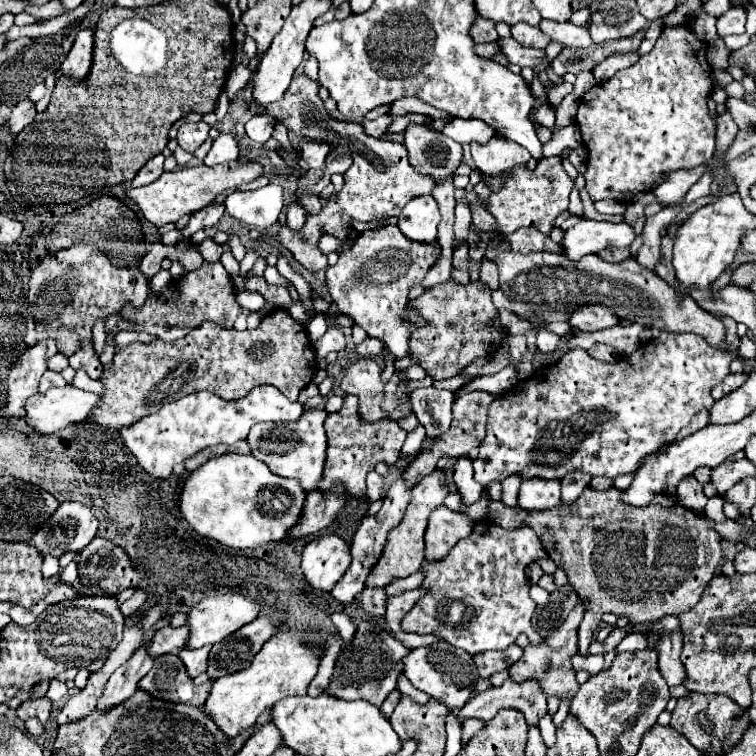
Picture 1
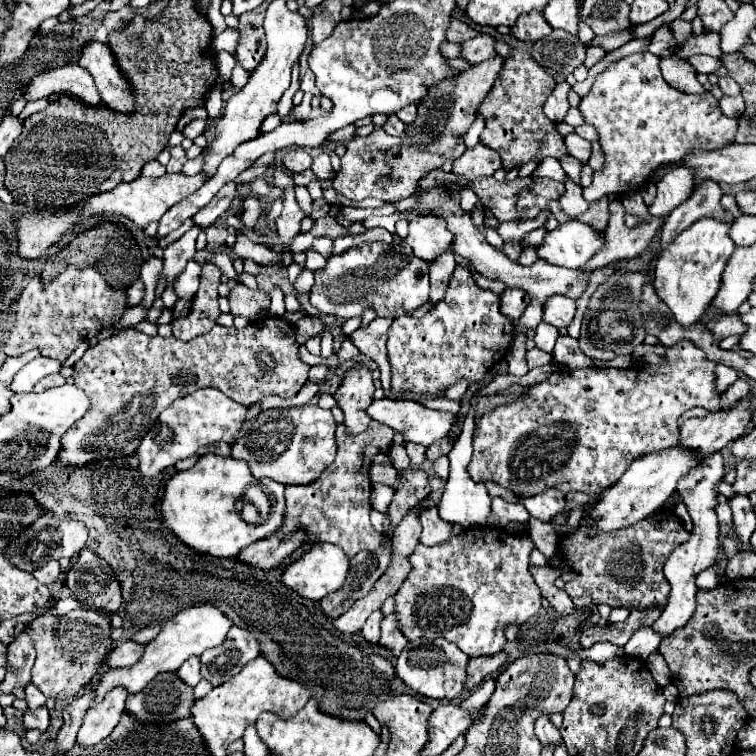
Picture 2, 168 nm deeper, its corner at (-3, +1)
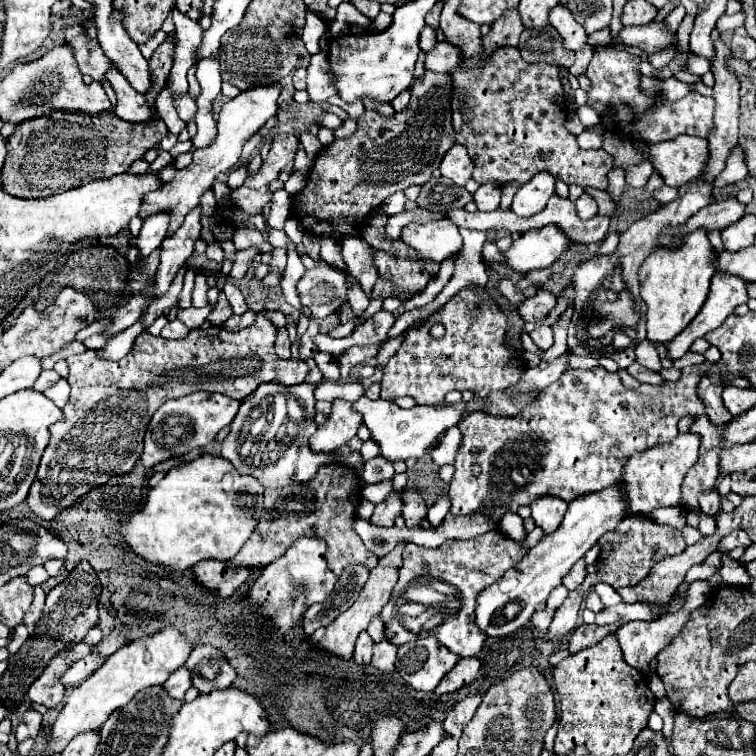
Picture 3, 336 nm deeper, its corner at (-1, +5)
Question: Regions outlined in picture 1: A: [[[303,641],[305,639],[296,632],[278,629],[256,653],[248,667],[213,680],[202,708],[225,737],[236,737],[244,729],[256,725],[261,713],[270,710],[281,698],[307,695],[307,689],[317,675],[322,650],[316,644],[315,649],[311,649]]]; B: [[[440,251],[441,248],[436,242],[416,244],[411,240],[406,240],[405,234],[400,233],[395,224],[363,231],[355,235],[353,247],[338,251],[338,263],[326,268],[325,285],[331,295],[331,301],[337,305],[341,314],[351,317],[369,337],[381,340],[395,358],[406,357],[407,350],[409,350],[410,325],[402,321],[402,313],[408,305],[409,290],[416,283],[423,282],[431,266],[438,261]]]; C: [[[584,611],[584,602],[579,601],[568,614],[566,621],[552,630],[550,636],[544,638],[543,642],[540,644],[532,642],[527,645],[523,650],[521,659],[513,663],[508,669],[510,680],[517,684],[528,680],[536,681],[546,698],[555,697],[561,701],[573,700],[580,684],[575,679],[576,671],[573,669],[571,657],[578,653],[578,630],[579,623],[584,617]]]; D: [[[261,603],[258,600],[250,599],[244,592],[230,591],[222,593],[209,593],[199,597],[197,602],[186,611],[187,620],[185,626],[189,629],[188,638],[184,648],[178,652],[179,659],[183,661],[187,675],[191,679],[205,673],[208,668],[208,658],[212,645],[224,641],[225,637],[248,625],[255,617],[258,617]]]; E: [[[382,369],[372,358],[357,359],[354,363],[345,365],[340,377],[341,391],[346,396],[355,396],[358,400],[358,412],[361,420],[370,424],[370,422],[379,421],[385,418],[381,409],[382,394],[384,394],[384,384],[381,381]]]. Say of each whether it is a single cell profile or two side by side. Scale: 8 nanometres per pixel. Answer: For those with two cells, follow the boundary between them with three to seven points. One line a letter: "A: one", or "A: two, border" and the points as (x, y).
A: one
B: one
C: one
D: two, border (210, 646), (207, 644), (199, 648), (183, 648)
E: one

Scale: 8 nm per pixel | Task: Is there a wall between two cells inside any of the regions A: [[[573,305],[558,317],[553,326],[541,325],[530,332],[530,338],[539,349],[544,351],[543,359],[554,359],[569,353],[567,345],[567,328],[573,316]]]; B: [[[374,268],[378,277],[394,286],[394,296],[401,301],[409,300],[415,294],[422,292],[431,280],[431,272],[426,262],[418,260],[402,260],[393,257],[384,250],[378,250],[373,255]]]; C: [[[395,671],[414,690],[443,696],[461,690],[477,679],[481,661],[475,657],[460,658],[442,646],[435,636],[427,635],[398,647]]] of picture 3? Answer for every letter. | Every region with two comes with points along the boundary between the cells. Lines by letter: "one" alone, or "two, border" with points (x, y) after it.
A: two, border (551, 327), (553, 343), (544, 351)
B: one
C: two, border (460, 658), (437, 684), (433, 692)

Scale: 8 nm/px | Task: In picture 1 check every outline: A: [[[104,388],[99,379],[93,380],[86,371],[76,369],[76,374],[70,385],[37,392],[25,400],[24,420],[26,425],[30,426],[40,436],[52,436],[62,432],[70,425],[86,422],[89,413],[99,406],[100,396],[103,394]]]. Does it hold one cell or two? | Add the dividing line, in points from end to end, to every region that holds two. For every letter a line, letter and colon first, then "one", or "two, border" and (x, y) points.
A: two, border (70, 385), (94, 392), (99, 396)

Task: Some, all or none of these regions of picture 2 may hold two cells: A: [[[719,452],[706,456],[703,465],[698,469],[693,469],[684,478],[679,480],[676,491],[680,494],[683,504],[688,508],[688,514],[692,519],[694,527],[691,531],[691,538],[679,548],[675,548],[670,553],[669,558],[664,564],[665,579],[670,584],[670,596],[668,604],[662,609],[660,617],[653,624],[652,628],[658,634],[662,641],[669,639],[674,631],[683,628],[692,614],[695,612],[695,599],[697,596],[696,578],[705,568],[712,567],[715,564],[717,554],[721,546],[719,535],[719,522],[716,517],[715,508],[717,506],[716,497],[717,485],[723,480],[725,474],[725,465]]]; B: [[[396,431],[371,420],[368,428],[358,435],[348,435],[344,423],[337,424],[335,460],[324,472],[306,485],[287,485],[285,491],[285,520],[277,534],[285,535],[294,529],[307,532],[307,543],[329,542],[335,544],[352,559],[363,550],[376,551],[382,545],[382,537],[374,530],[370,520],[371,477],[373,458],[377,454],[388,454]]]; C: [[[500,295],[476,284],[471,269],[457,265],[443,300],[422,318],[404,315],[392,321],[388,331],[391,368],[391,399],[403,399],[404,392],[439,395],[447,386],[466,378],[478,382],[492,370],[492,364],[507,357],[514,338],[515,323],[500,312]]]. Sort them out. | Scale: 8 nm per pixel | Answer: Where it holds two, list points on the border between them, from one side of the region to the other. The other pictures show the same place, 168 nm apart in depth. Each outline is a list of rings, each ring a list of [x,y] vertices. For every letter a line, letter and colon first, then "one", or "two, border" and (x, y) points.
A: one
B: one
C: one

